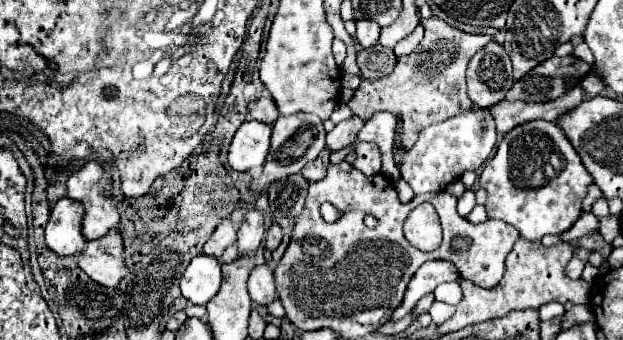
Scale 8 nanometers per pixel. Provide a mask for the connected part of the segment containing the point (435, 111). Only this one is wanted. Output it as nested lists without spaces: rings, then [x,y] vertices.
[[[434,16],[430,20],[422,20],[420,24],[424,26],[424,38],[416,46],[416,50],[408,56],[398,58],[396,70],[388,78],[382,78],[380,82],[362,80],[352,100],[348,102],[350,110],[362,120],[368,120],[376,112],[394,114],[402,122],[398,130],[398,140],[404,148],[416,142],[418,132],[424,126],[442,122],[474,108],[472,102],[468,102],[466,94],[466,66],[472,54],[476,54],[476,50],[480,50],[480,46],[490,40],[490,36],[460,32]]]

